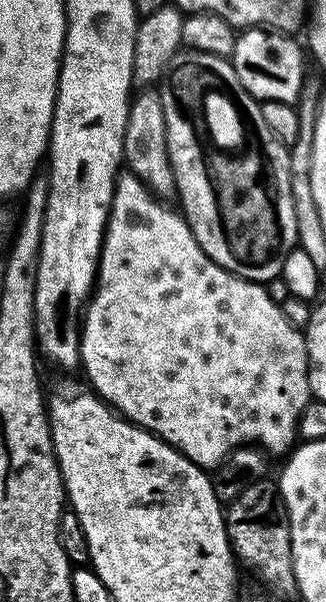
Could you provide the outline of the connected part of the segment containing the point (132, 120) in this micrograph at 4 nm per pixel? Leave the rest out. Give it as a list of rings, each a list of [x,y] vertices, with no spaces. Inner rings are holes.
[[[141,88],[131,98],[126,119],[123,164],[126,166],[127,172],[133,173],[157,197],[161,199],[176,197],[176,180],[166,143],[166,111],[162,111],[159,88]]]

